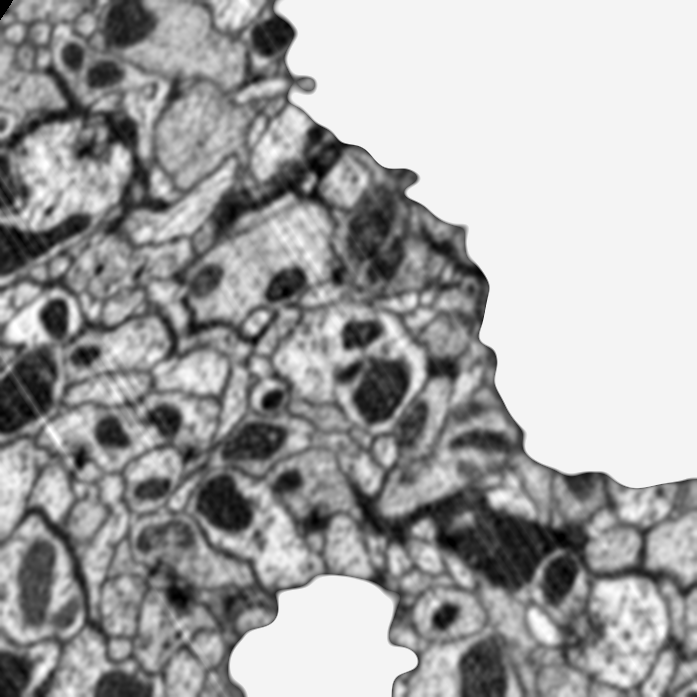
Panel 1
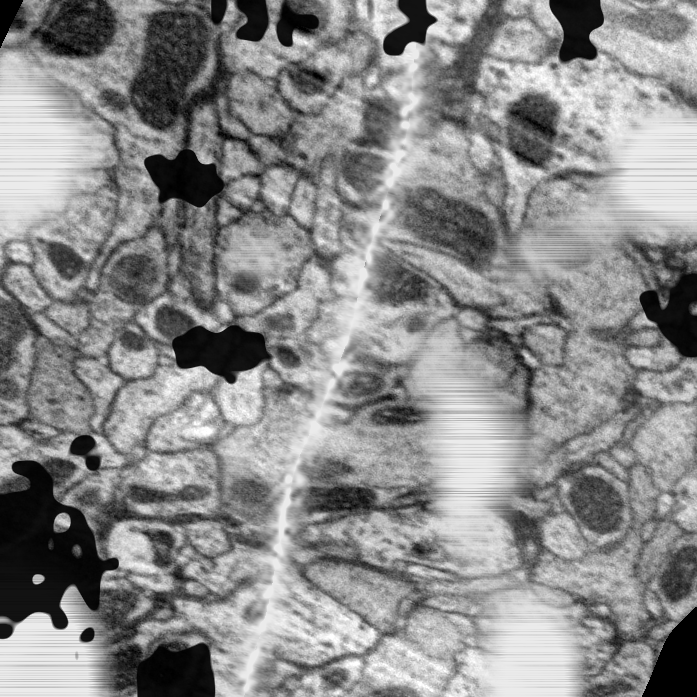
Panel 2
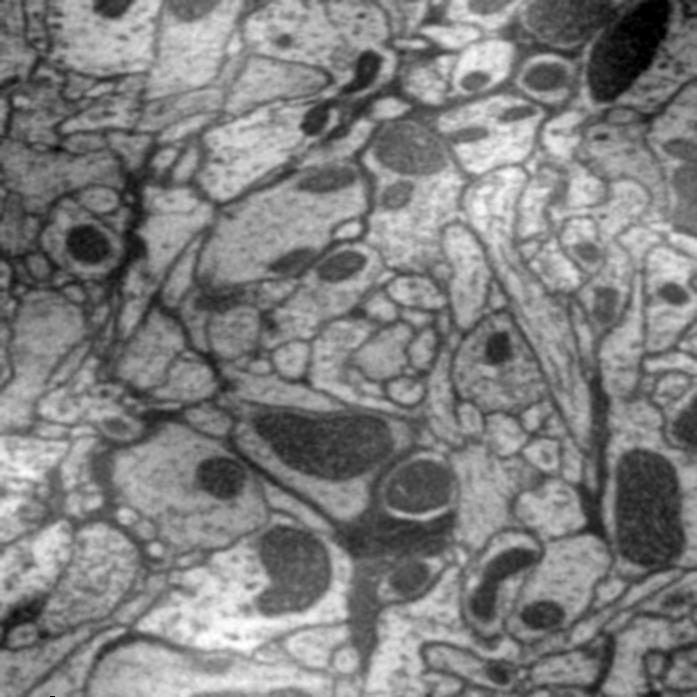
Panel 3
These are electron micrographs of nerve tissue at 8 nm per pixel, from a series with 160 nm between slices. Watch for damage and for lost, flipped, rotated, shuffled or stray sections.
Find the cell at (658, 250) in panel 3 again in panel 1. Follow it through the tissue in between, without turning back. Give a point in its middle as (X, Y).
(169, 620)

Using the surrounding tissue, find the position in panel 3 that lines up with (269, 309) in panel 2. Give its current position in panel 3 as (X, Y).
(468, 323)

